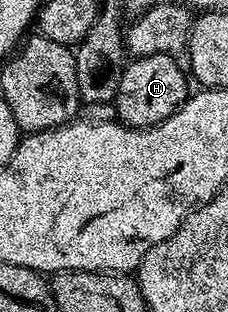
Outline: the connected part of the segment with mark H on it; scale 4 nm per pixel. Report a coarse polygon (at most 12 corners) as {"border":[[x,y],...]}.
{"border":[[170,54],[132,58],[114,109],[125,126],[156,126],[189,97]]}

